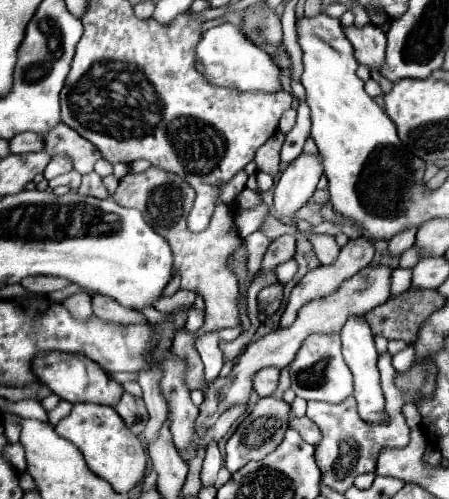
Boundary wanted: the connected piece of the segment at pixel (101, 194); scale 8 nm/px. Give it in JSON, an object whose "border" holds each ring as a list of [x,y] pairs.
{"border":[[[90,172],[86,176],[82,176],[82,184],[78,188],[78,192],[82,196],[96,196],[96,198],[110,198],[106,186],[102,184],[102,178],[96,172]]]}

